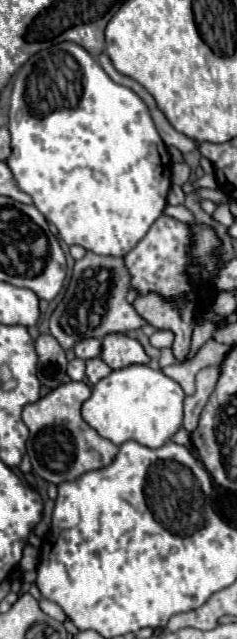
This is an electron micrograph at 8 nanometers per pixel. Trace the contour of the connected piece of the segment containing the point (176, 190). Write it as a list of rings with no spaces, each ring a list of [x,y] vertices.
[[[171,185],[167,194],[167,203],[170,205],[183,205],[185,201],[185,193],[181,186]]]

